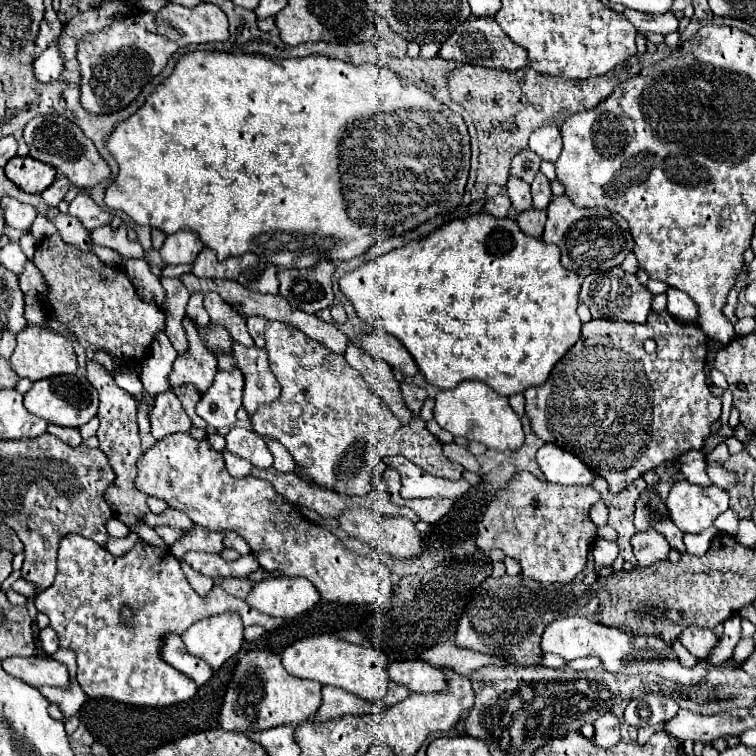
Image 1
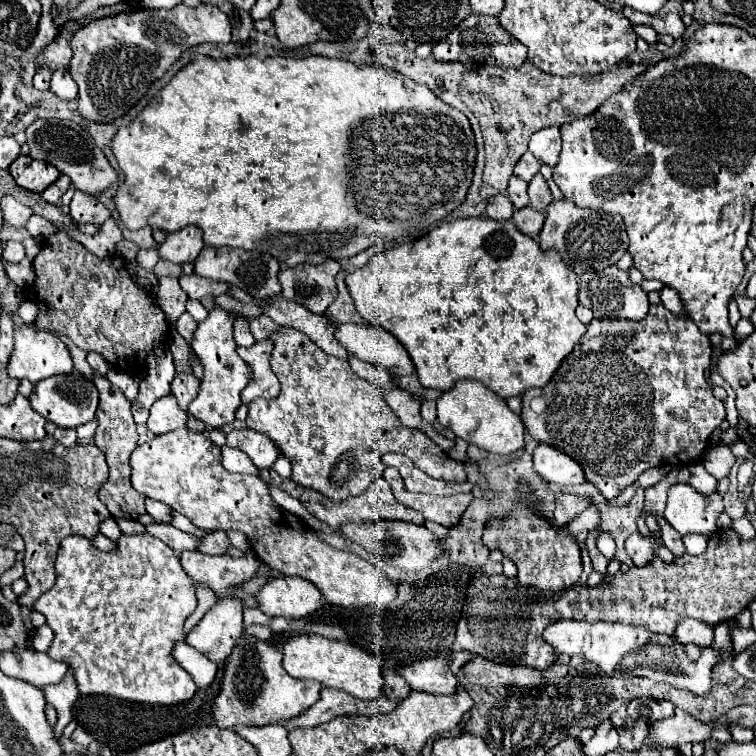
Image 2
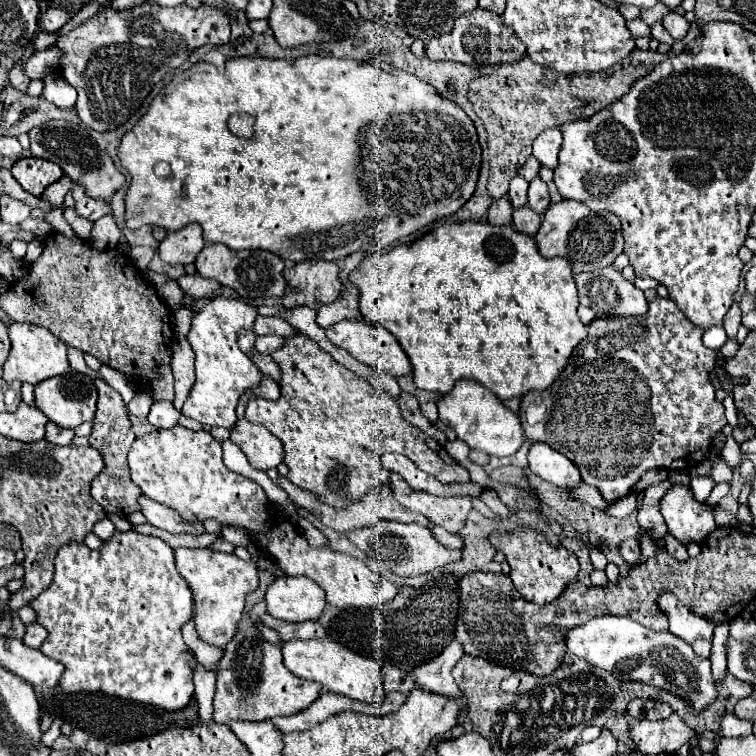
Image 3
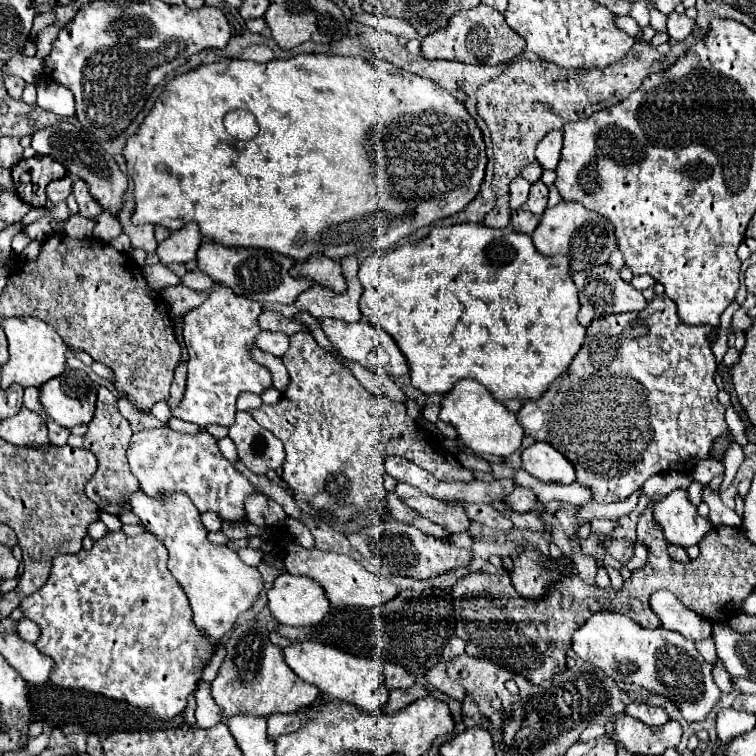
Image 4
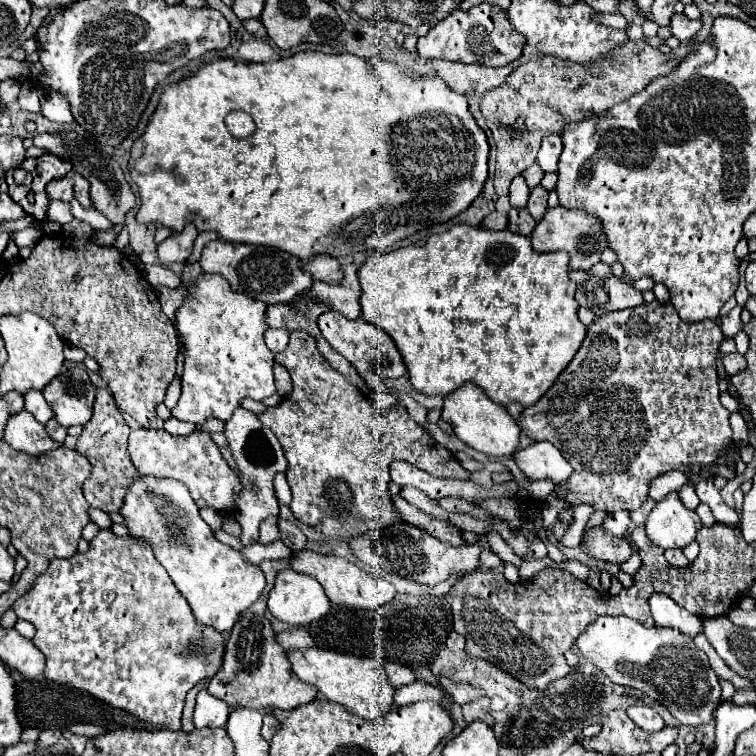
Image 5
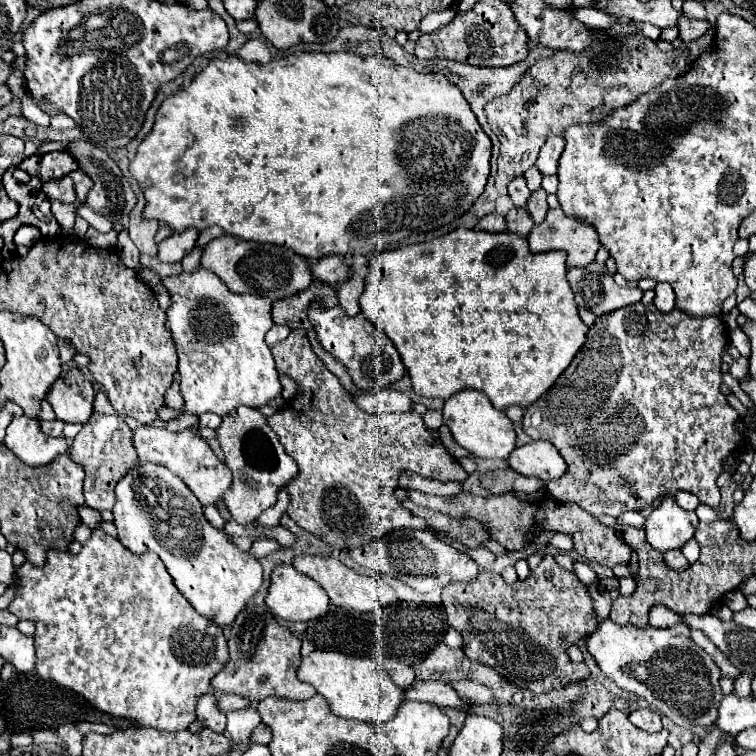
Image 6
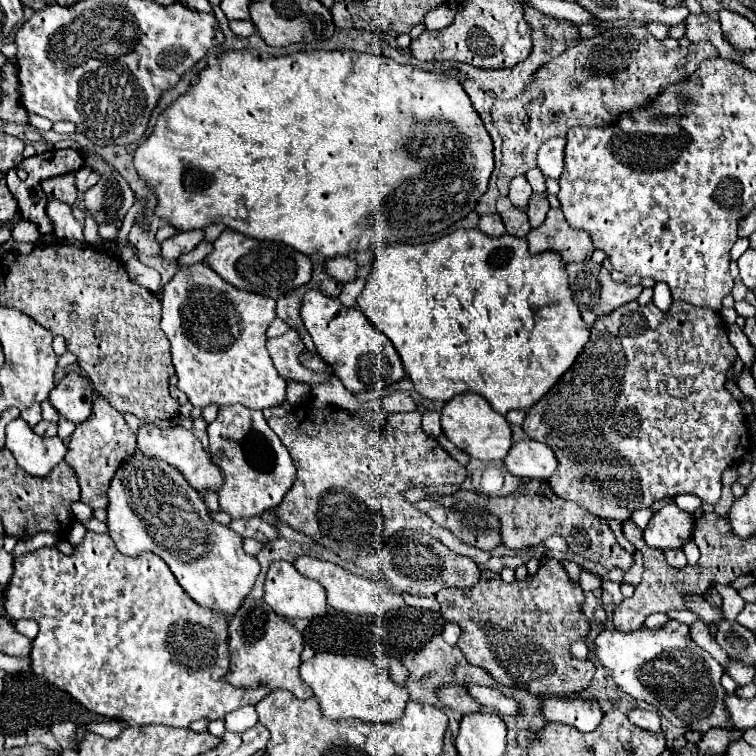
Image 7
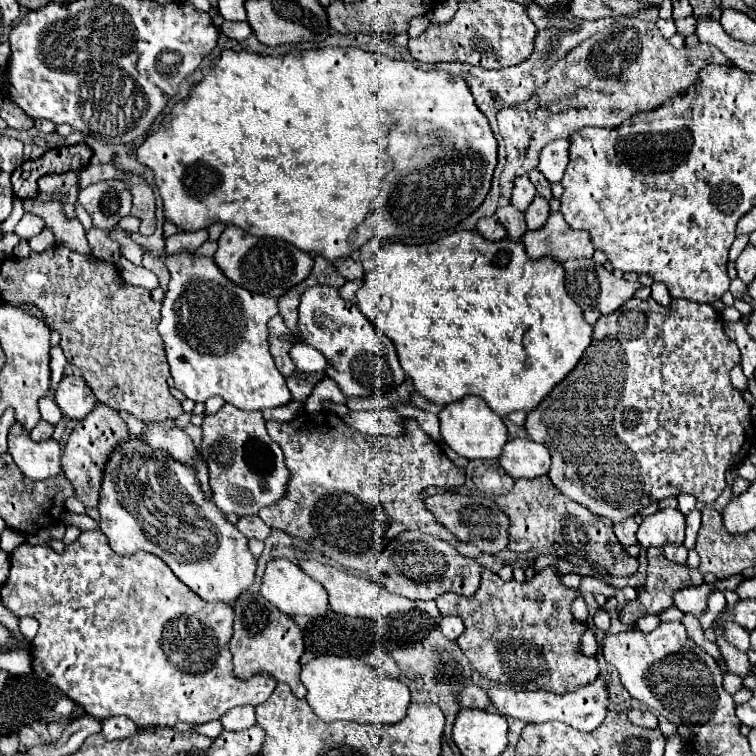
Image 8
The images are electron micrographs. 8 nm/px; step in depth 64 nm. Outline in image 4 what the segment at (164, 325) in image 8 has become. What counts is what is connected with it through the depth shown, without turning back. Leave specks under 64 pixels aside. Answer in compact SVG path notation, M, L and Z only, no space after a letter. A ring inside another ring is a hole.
M156 264L156 266L144 266L144 276L148 280L150 286L176 286L178 284L178 276L172 274L166 266ZM216 284L208 296L208 300L204 304L200 304L198 308L190 310L184 320L184 342L188 348L188 384L186 384L186 394L180 402L178 408L172 410L172 414L176 418L188 420L198 424L200 428L206 428L210 424L218 424L218 426L226 426L230 428L234 424L234 414L236 414L236 398L240 396L240 392L256 392L260 394L264 388L268 388L272 384L270 372L256 364L250 354L248 354L248 346L254 344L256 334L260 332L258 328L258 316L262 314L262 306L254 300L248 300L244 296L236 296L230 288Z

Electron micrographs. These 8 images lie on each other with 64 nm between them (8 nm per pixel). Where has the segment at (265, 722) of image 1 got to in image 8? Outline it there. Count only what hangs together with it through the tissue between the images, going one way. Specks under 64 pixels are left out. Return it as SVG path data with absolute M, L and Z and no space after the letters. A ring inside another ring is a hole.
M244 592L244 596L236 600L234 634L230 640L230 652L234 656L232 674L236 678L248 680L256 674L268 674L276 682L288 684L296 698L306 696L306 688L300 682L300 656L304 652L302 632L290 616L284 616L280 610L272 608L272 604L268 604L260 594L254 596L250 592Z

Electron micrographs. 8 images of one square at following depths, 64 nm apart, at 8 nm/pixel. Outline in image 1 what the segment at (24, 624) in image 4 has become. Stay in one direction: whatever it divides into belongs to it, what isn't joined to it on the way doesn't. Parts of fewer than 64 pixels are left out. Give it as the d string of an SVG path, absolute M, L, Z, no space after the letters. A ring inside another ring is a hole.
M50 626L42 628L38 638L40 638L40 642L42 642L42 648L44 648L44 652L46 652L46 654L54 654L54 652L58 650L58 646L60 646L60 640L58 640L58 634L56 634L56 630L54 630L54 628L50 628Z

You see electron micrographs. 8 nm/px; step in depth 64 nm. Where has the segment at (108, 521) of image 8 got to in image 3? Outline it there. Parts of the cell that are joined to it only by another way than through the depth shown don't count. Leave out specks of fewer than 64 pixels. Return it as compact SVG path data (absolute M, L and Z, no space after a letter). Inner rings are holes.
M140 496L140 508L142 508L142 514L148 518L148 522L156 528L162 528L168 532L186 532L186 534L194 534L194 536L204 532L202 524L192 524L188 520L182 520L182 516L178 512L174 512L172 508L164 506L160 502L148 500L146 496ZM250 542L247 546L252 560L240 560L234 554L222 554L212 552L208 548L202 550L188 550L178 548L176 554L176 566L178 572L184 576L188 586L194 594L194 616L196 616L196 632L198 638L206 644L218 646L222 652L226 650L226 644L234 638L238 630L238 622L244 612L246 594L258 586L258 556L260 549L256 544Z

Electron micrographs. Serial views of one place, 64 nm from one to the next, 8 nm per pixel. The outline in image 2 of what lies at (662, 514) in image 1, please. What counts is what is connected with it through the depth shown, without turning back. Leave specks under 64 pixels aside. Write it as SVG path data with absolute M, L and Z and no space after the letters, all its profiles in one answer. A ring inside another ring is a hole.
M656 516L656 522L660 526L662 532L662 540L666 544L666 548L674 554L674 556L682 556L684 554L684 544L682 544L682 536L668 524L668 520L664 520L664 516Z

